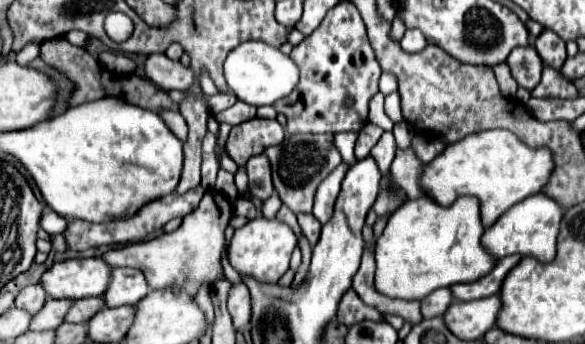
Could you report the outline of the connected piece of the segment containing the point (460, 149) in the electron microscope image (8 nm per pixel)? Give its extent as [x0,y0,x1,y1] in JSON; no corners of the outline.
[421,130,555,228]

